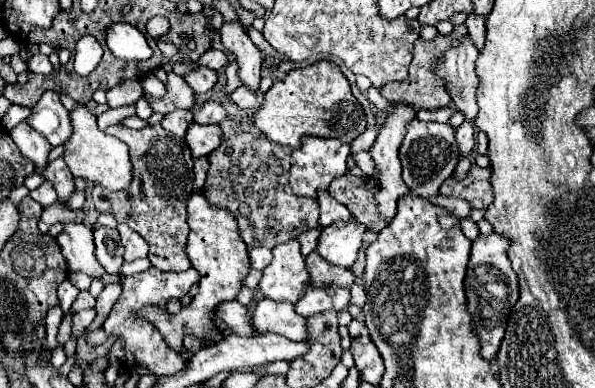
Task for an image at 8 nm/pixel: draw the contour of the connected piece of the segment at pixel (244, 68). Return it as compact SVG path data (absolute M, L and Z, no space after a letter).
M223 23L221 27L221 43L239 63L237 75L245 87L249 87L255 95L259 95L261 81L261 51L251 43L249 35L241 29L239 23Z

